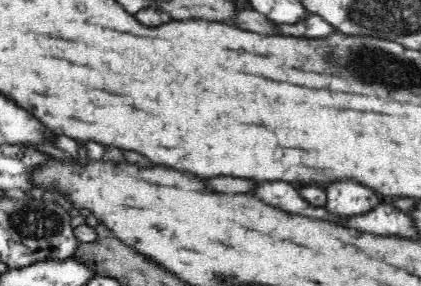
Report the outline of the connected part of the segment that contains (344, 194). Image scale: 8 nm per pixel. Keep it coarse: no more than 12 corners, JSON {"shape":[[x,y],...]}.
{"shape":[[360,181],[331,182],[325,192],[330,212],[362,214],[381,203]]}

